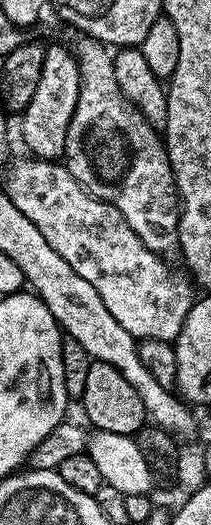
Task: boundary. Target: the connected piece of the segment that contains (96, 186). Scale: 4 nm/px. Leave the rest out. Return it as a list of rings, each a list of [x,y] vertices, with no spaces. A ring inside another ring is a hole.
[[[88,37],[77,46],[79,68],[83,74],[77,109],[73,121],[69,121],[69,133],[65,137],[65,166],[77,182],[90,195],[111,203],[125,217],[125,221],[141,237],[150,251],[168,253],[179,246],[179,214],[181,200],[175,183],[175,170],[171,167],[164,140],[154,126],[148,123],[136,107],[121,93],[121,85],[115,76],[115,60],[112,52],[98,40]]]

